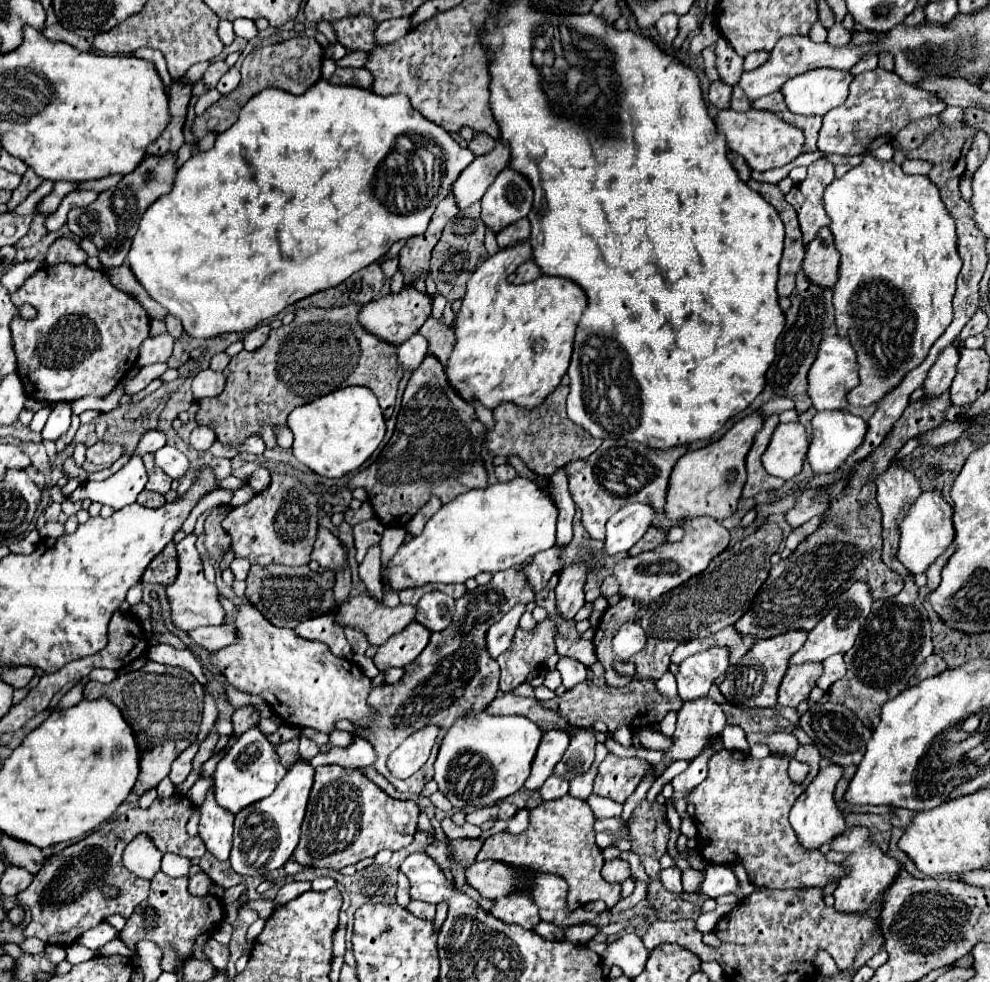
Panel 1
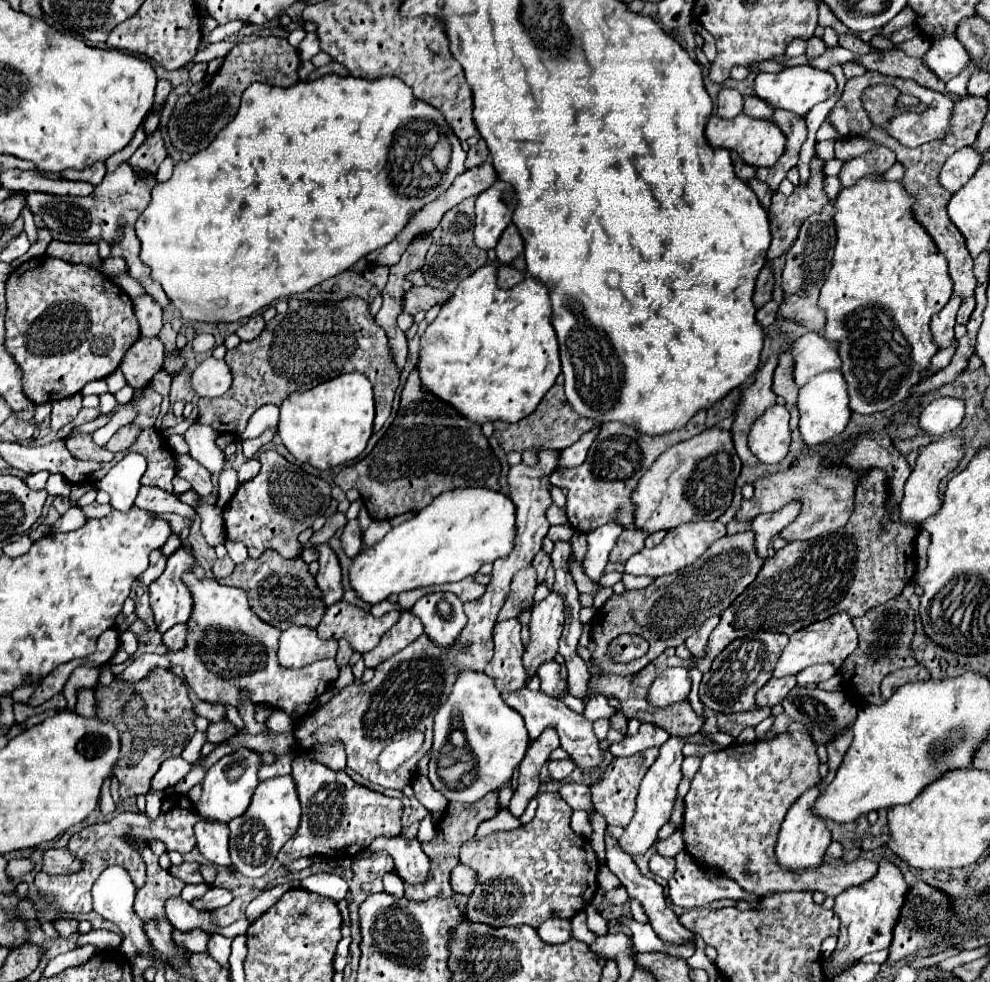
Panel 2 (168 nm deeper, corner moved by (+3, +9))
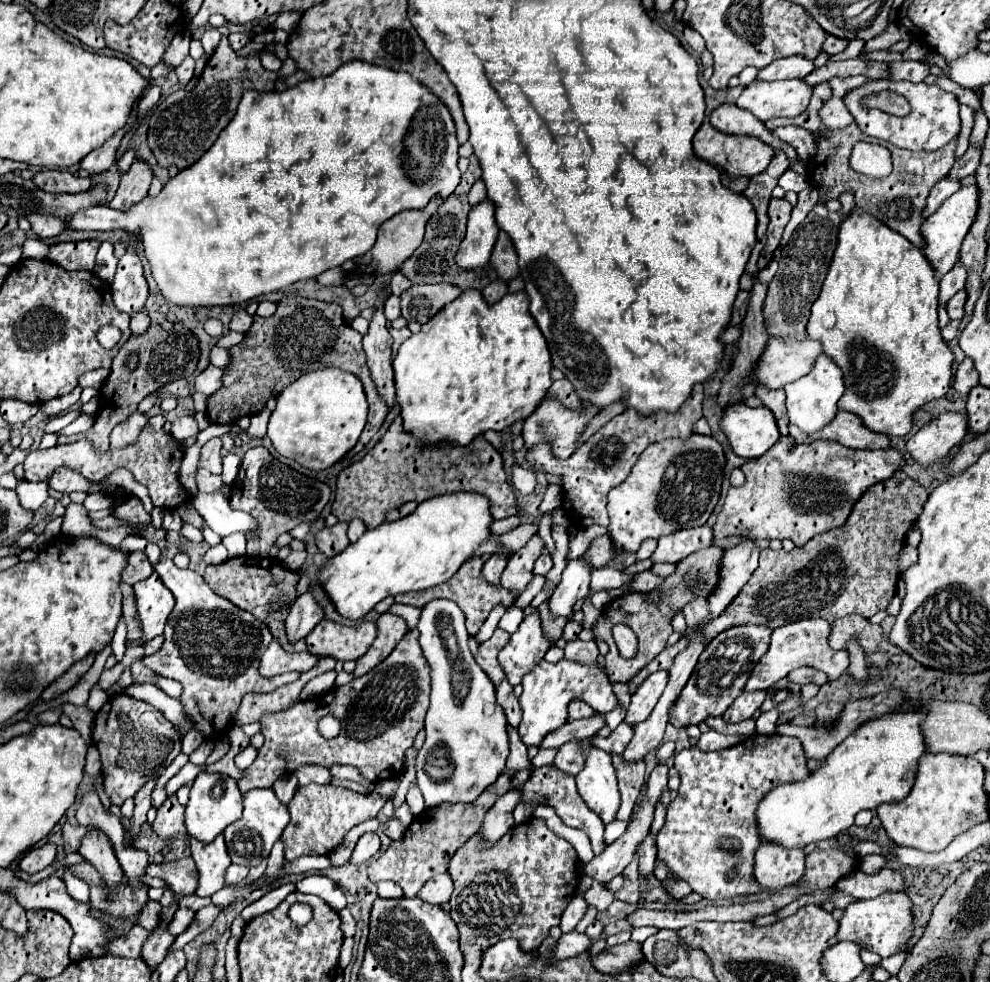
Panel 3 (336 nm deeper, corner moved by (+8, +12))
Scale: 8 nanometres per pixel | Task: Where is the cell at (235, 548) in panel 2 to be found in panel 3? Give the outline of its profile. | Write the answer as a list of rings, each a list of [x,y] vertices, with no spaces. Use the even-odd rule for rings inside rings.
[[[234,533],[234,535],[226,535],[222,539],[222,545],[228,549],[230,557],[239,557],[246,553],[246,537],[242,533]]]

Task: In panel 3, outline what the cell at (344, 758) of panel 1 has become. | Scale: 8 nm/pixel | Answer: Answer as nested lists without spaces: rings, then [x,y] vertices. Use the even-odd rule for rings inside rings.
[[[249,745],[235,757],[235,764],[238,768],[244,770],[254,762],[257,755],[258,751],[254,747]]]

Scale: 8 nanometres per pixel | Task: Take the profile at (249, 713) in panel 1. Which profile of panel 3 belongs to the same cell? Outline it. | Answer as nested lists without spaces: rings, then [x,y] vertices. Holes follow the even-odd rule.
[[[198,729],[188,731],[188,733],[182,737],[182,741],[184,741],[184,743],[182,743],[182,745],[184,745],[184,747],[182,747],[182,751],[186,751],[186,753],[190,755],[190,753],[192,753],[192,751],[194,751],[194,749],[204,741],[204,739],[206,739],[206,737],[204,737]]]

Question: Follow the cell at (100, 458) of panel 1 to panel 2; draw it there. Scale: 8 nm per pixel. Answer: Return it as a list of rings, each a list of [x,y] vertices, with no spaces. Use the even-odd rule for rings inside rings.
[[[135,424],[123,426],[123,428],[119,428],[119,430],[113,434],[113,438],[109,440],[109,444],[107,444],[105,448],[111,450],[111,452],[123,452],[123,450],[127,450],[127,448],[137,440],[139,432],[141,432],[141,428],[135,426]]]

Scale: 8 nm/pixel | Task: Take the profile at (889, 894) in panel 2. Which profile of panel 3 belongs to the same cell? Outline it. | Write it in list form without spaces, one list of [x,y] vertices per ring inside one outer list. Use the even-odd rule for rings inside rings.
[[[882,893],[874,899],[860,899],[846,905],[840,927],[836,933],[838,941],[854,941],[862,949],[890,957],[906,949],[906,941],[912,935],[912,901],[906,893]]]

